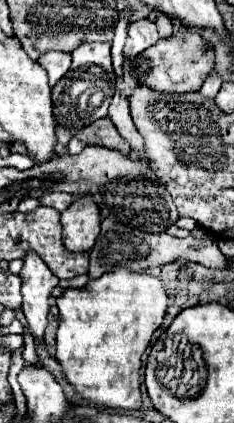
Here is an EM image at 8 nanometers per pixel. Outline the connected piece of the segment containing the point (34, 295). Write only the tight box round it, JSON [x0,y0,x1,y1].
[19,252,59,340]

